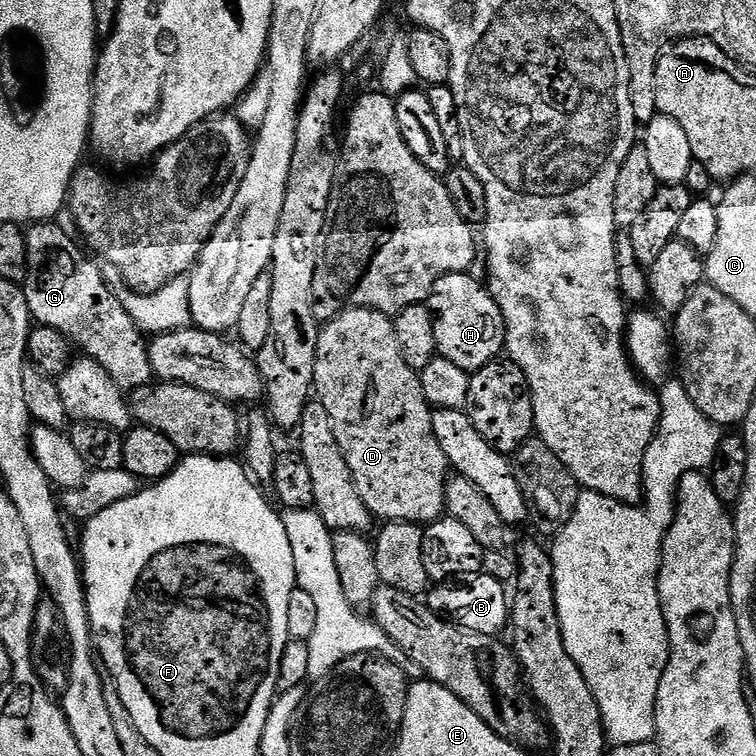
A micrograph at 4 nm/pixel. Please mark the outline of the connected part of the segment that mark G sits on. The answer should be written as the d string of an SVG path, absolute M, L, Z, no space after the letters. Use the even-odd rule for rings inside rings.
M48 222L33 223L29 227L33 228L24 232L24 245L28 247L28 269L22 281L22 295L29 317L37 325L60 332L76 348L80 347L80 352L96 360L115 385L120 380L140 380L140 376L153 376L147 343L142 342L143 335L124 308L123 301L104 285L103 278L96 273L95 268L72 249L71 240L56 225L44 223Z

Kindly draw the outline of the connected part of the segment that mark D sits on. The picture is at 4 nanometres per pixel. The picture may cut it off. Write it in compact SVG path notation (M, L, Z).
M369 308L342 312L319 329L313 372L312 386L331 424L332 437L347 464L356 493L373 517L417 525L441 519L446 512L445 482L450 465L433 434L432 410L424 399L419 373L406 366L396 346L395 323Z

